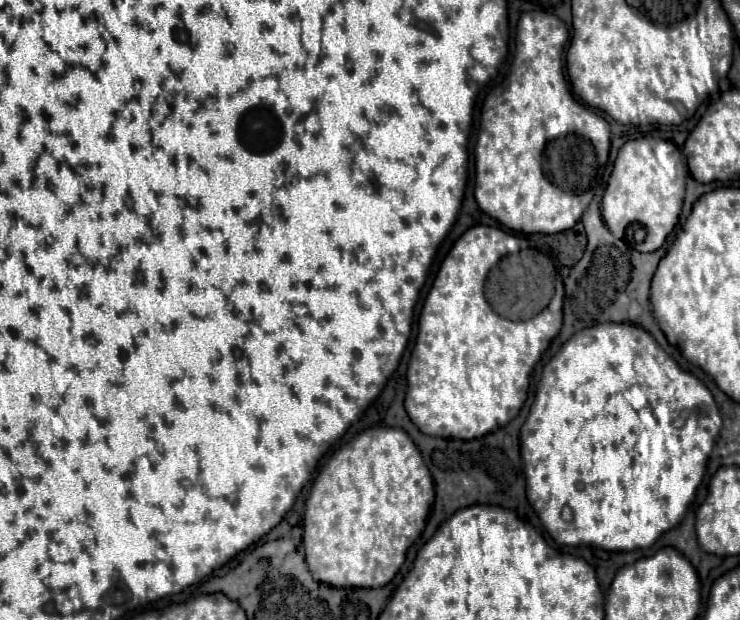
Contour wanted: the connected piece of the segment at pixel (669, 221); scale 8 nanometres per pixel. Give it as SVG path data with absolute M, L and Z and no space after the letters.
M631 139L615 159L603 203L601 215L609 231L637 251L655 251L673 231L685 193L685 179L689 177L685 159L679 147L665 139Z

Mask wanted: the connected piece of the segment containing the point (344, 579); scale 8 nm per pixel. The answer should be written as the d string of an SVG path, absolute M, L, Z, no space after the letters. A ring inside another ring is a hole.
M380 426L360 432L333 453L315 479L305 503L305 559L313 577L331 587L381 587L389 583L405 561L405 551L421 533L433 503L433 481L415 443L403 429Z

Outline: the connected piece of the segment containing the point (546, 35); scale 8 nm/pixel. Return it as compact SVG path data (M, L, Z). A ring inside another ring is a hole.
M547 11L523 13L517 23L517 53L511 63L511 73L507 81L489 93L481 109L481 127L475 145L477 205L505 227L523 231L525 235L556 234L571 229L593 199L595 187L599 185L609 159L609 123L577 103L567 87L561 65L561 53L567 39L567 25L557 15Z

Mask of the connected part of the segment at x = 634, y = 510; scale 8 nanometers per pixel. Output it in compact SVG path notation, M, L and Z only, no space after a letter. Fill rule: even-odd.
M631 323L583 329L543 367L535 401L521 427L527 499L543 527L561 545L595 545L607 551L651 547L661 533L683 519L719 429L721 415L709 389L679 367L649 331ZM563 505L573 509L571 521L561 517Z

